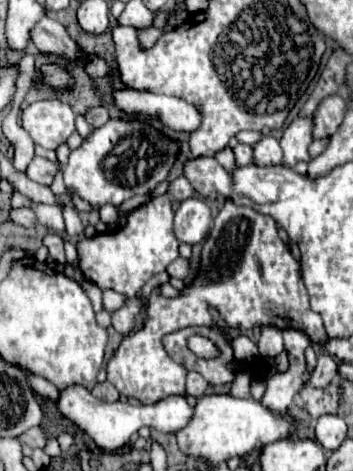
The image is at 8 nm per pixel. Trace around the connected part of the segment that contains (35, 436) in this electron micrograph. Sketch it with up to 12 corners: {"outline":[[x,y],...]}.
{"outline":[[40,427],[18,435],[20,443],[36,449],[46,445]]}

